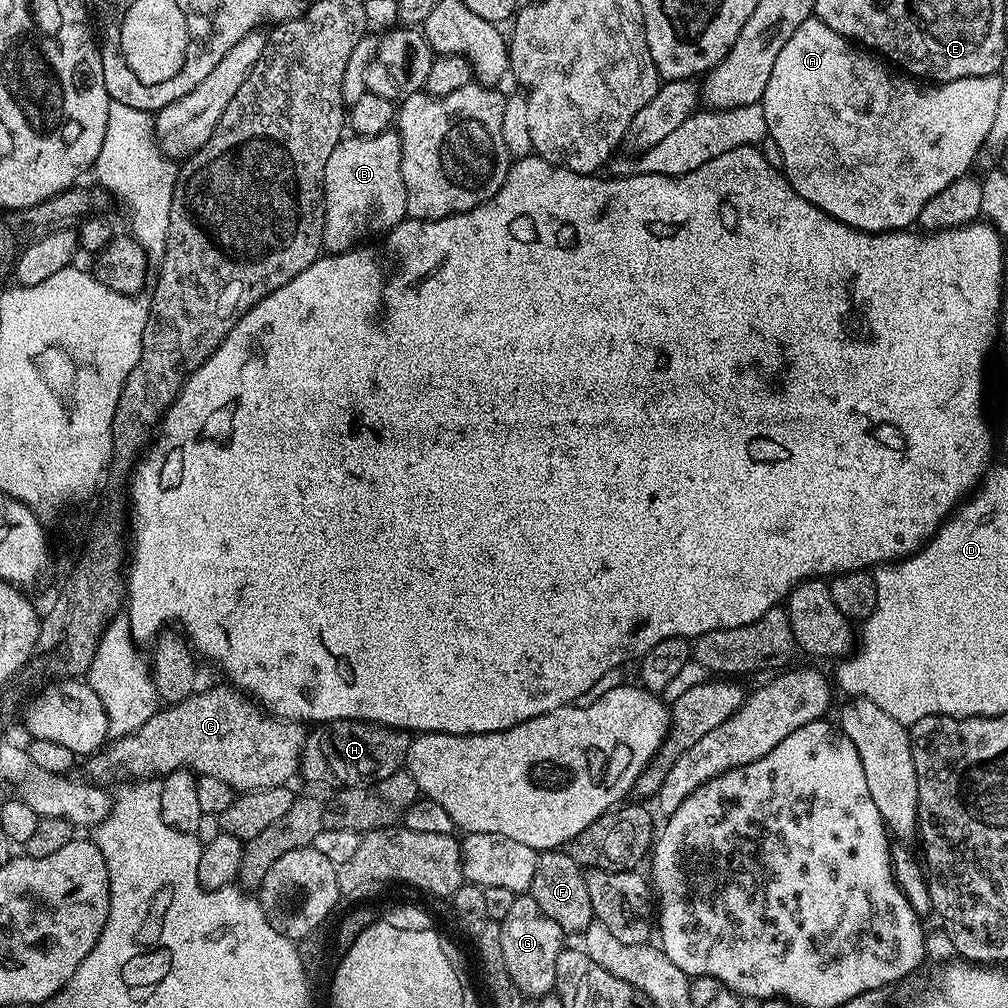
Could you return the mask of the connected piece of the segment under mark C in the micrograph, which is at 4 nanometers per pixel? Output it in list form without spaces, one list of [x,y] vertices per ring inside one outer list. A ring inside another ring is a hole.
[[[221,682],[213,688],[197,690],[182,702],[158,710],[142,726],[127,736],[113,739],[107,745],[108,753],[97,751],[87,757],[88,772],[93,781],[104,782],[107,776],[121,772],[124,778],[160,778],[180,768],[195,770],[200,776],[219,778],[237,793],[253,792],[279,784],[287,785],[288,779],[300,770],[300,755],[304,745],[306,728],[294,720],[281,720],[279,716],[266,714],[264,709],[245,693]]]

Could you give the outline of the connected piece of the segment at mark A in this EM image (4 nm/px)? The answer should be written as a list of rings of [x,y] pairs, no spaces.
[[[813,15],[806,22],[802,22],[802,26],[798,26],[798,30],[794,30],[790,42],[786,42],[786,46],[782,46],[778,59],[774,61],[774,71],[770,73],[770,82],[766,82],[762,101],[768,127],[767,139],[773,140],[777,150],[780,151],[781,161],[779,160],[779,163],[782,165],[782,171],[790,182],[790,186],[795,192],[802,194],[802,198],[806,198],[806,202],[818,206],[818,210],[830,214],[846,226],[863,232],[899,232],[911,229],[920,219],[922,206],[926,206],[926,202],[930,202],[930,198],[934,198],[934,194],[946,190],[946,186],[950,186],[950,182],[967,176],[973,171],[976,155],[984,147],[986,134],[990,134],[990,126],[994,122],[994,113],[998,107],[998,94],[1002,94],[1002,86],[1005,83],[999,75],[994,75],[946,80],[933,83],[931,85],[933,88],[923,88],[920,85],[923,83],[904,74],[892,76],[891,71],[893,72],[893,69],[883,59],[877,58],[871,51],[857,46],[842,34],[830,30],[830,26],[826,26],[826,22],[822,22]]]

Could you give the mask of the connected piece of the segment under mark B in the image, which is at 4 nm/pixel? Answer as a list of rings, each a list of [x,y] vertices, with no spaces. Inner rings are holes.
[[[389,130],[373,136],[348,134],[341,138],[326,162],[324,248],[332,254],[346,252],[369,238],[391,232],[407,216],[400,133]]]

